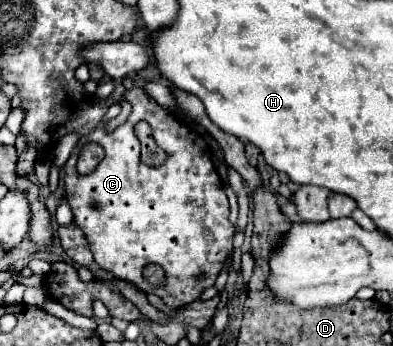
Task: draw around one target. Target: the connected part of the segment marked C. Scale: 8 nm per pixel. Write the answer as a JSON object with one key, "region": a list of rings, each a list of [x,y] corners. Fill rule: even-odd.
{"region":[[[137,85],[129,91],[125,91],[123,97],[133,107],[127,121],[123,125],[119,125],[115,131],[107,131],[109,113],[119,113],[119,105],[113,103],[107,109],[105,117],[101,119],[101,123],[95,127],[95,131],[91,135],[81,137],[77,147],[73,149],[69,161],[65,163],[65,197],[73,211],[73,219],[83,229],[83,233],[89,241],[89,247],[93,251],[95,263],[101,269],[113,273],[117,279],[133,283],[137,289],[141,289],[145,293],[159,295],[165,301],[165,305],[179,309],[179,307],[193,303],[195,299],[199,299],[201,291],[215,283],[229,253],[233,251],[235,225],[229,221],[229,201],[221,187],[217,169],[213,165],[211,151],[209,151],[205,139],[197,131],[189,129],[187,125],[181,125],[181,121],[175,115],[171,115],[163,107],[159,107]],[[139,121],[147,121],[151,125],[151,129],[153,129],[151,135],[153,135],[155,143],[169,155],[169,159],[161,167],[149,167],[149,165],[141,163],[141,153],[139,153],[141,143],[135,135],[135,123],[139,123]],[[87,143],[101,145],[105,151],[105,157],[95,167],[93,173],[81,175],[81,173],[77,173],[77,157],[79,157],[81,147]],[[149,263],[157,263],[165,269],[165,275],[167,275],[165,285],[153,287],[153,285],[145,283],[141,271]]]}

